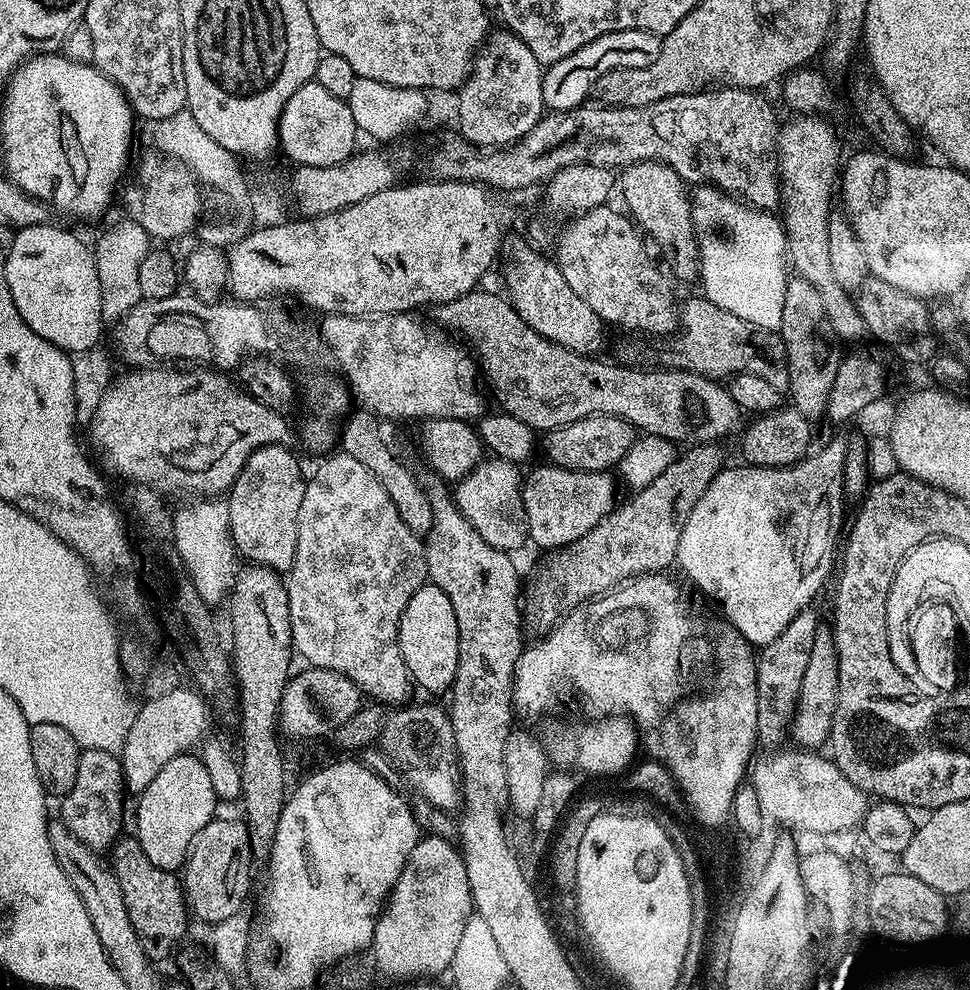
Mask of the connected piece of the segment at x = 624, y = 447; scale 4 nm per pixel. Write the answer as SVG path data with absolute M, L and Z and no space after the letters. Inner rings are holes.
M584 416L578 422L553 428L543 437L542 452L559 468L571 468L577 472L603 472L619 465L620 459L630 450L634 441L634 429L620 416Z

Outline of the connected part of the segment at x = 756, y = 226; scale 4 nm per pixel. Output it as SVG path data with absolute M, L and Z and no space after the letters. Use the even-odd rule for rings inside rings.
M700 186L695 192L695 219L721 220L728 231L728 241L721 248L716 244L703 245L698 277L699 283L704 283L703 295L714 302L714 306L722 306L722 310L730 310L730 314L738 314L738 318L754 322L754 326L779 329L782 302L786 302L786 286L790 279L790 268L786 263L788 242L783 223L777 217L775 220L771 211L749 206L721 194L717 188Z

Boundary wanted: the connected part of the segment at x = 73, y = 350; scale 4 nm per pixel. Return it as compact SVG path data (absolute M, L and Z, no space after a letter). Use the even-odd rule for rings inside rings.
M49 223L35 224L30 228L21 228L15 233L12 245L8 248L8 257L2 260L6 270L6 282L10 294L14 298L14 306L18 306L18 314L46 342L69 354L79 354L89 348L97 347L100 341L100 327L106 323L101 310L102 290L98 282L96 258L91 247L88 248L72 232L62 228L54 228Z

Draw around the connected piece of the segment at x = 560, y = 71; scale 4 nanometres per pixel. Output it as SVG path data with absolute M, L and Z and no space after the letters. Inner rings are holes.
M618 30L599 36L574 54L556 64L547 65L543 73L544 102L553 113L563 114L579 109L589 99L601 73L616 68L645 68L658 58L661 37L642 30ZM585 99L585 100L584 100ZM584 100L584 101L583 101Z

